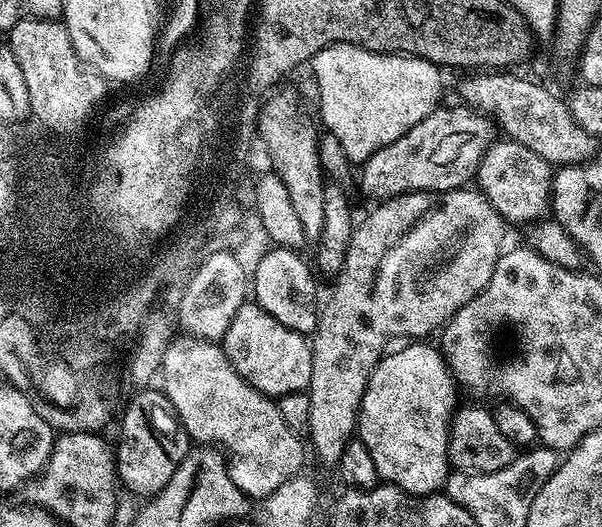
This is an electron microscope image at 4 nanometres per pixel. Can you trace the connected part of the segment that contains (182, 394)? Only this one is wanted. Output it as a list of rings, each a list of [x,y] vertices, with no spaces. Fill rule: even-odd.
[[[189,342],[193,344],[174,343],[165,350],[159,377],[165,385],[163,391],[169,400],[169,407],[194,441],[218,440],[229,451],[227,463],[229,477],[239,490],[250,498],[264,498],[271,495],[283,482],[302,471],[301,463],[305,460],[305,452],[301,449],[302,437],[292,432],[283,422],[283,414],[279,414],[276,399],[267,397],[255,390],[245,379],[229,365],[225,357],[224,347],[217,342]]]

